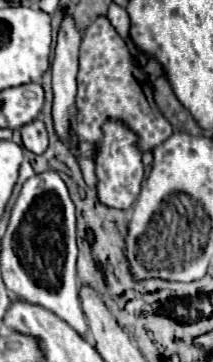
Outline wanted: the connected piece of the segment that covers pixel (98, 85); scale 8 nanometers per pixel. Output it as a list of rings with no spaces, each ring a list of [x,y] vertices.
[[[97,16],[93,20],[93,26],[89,26],[83,36],[81,52],[79,52],[75,106],[77,106],[77,116],[75,116],[77,136],[83,134],[95,138],[95,144],[101,142],[103,136],[101,126],[107,120],[119,120],[129,130],[133,130],[137,134],[137,146],[143,152],[153,150],[173,134],[171,124],[157,110],[157,106],[153,102],[147,102],[147,96],[143,94],[139,82],[133,76],[133,62],[127,44],[105,16]]]

